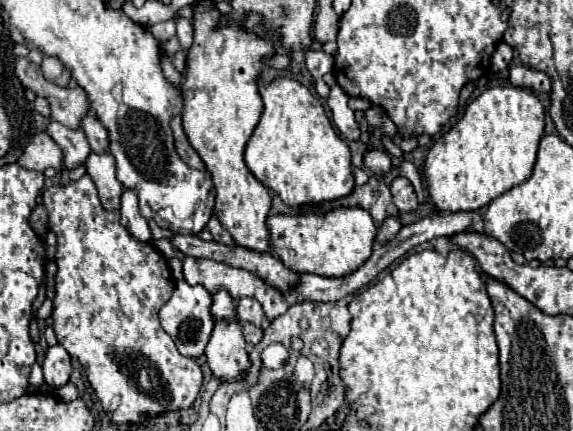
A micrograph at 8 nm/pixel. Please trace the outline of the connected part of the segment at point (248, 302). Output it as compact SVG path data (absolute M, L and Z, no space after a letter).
M240 298L238 306L236 306L236 316L238 316L238 320L252 322L254 326L264 324L264 310L256 298Z

